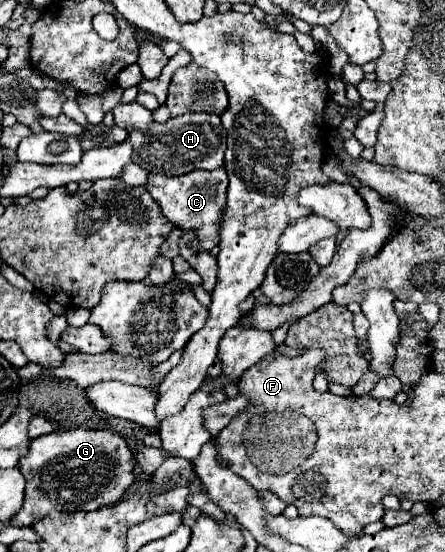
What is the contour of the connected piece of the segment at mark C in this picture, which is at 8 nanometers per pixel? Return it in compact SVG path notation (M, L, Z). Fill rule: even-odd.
M225 168L219 170L195 170L183 176L163 176L151 174L151 182L147 182L147 190L161 206L163 216L173 222L181 230L191 230L203 250L211 250L219 244L219 214L225 208L225 194L227 194L227 174Z

